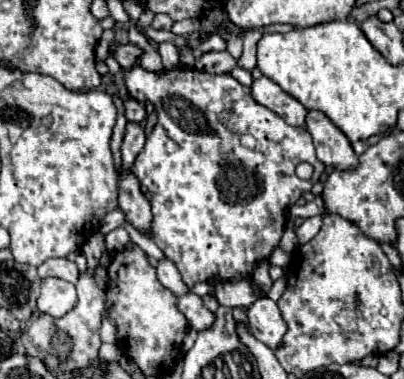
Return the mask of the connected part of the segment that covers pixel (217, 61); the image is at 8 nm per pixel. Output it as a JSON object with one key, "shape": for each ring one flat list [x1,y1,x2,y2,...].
{"shape":[[228,50,222,52,206,52,198,62,196,68,198,70,206,70,206,72,214,72,214,74,226,74,236,66,236,60,232,58,232,54]]}

